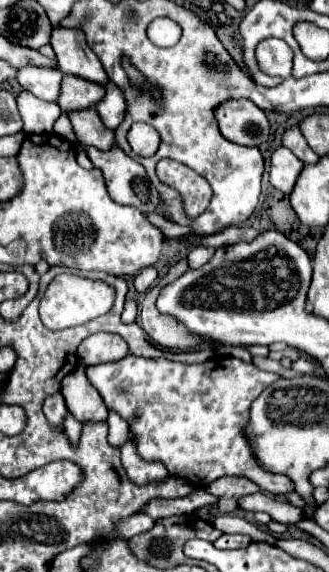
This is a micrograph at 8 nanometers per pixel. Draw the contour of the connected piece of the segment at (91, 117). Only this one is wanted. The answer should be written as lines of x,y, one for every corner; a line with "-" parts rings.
81,109
81,113
67,113
67,117
81,145
93,145
97,149
109,149
113,145
113,131
101,123
99,115
93,109

